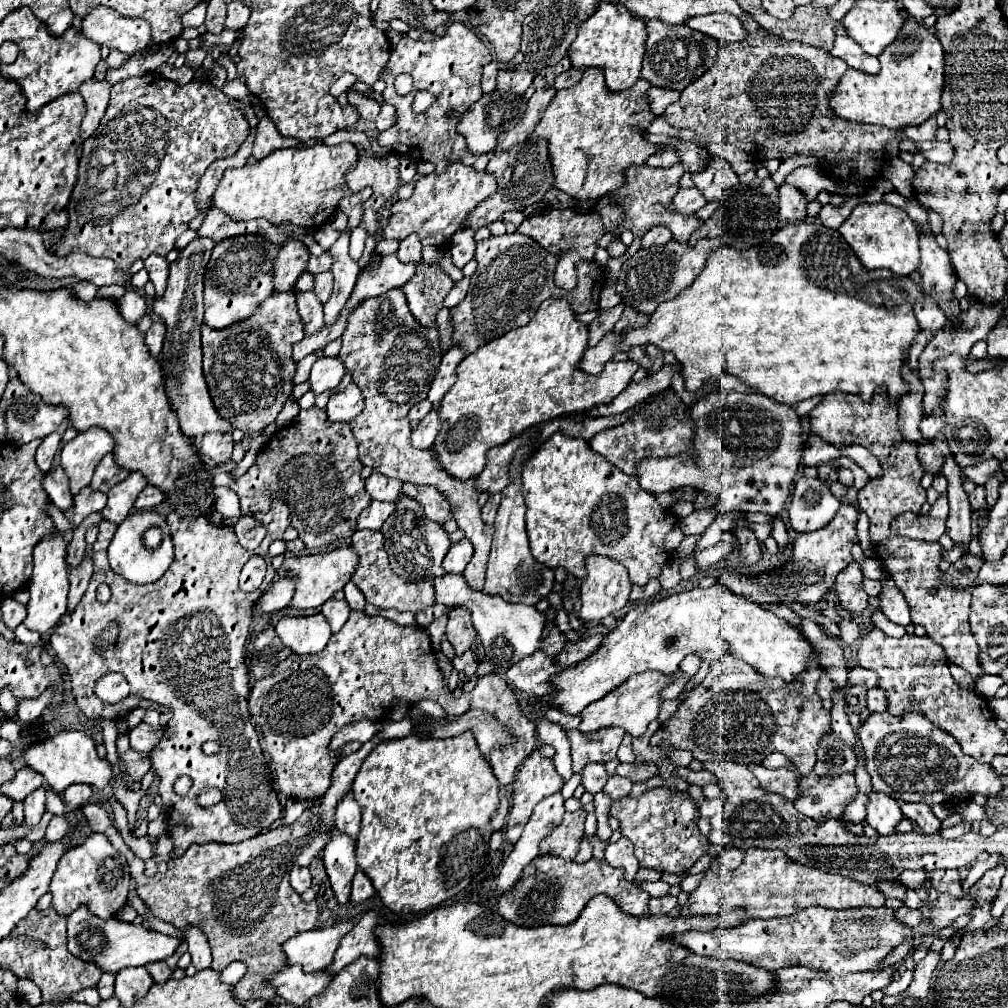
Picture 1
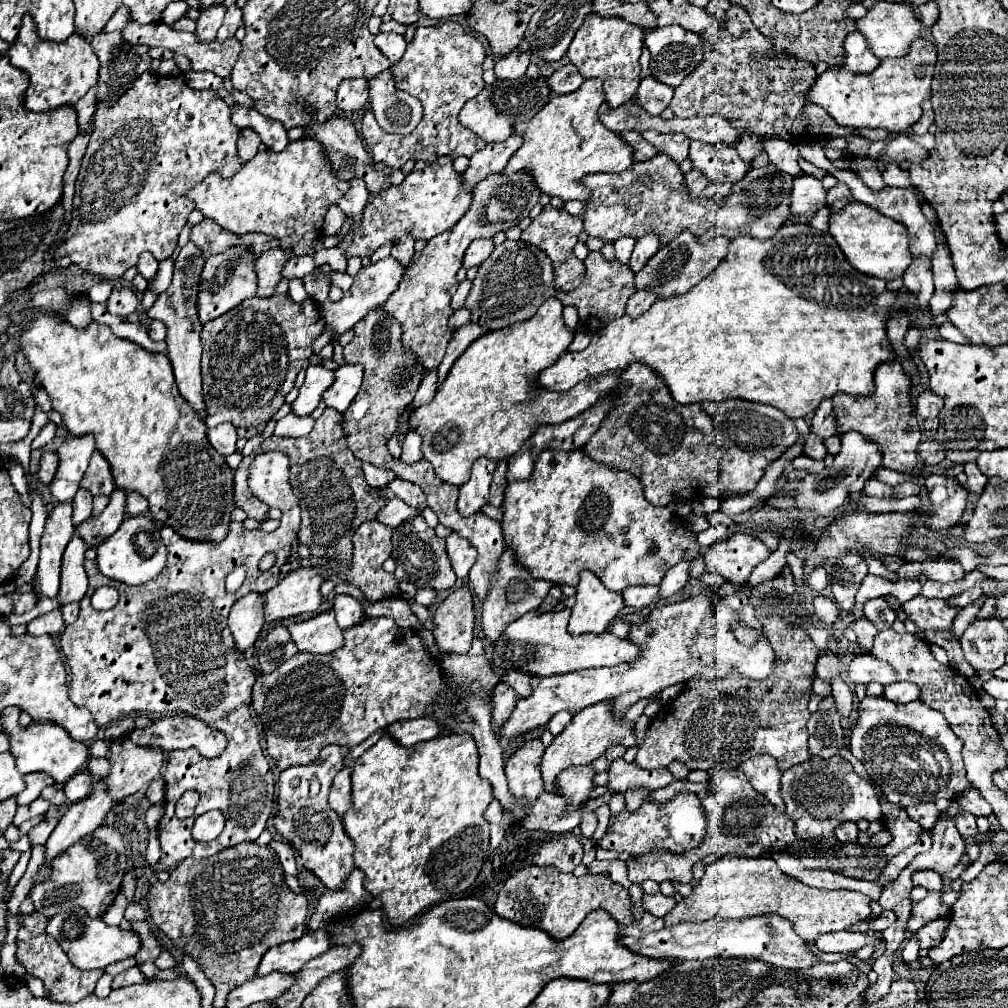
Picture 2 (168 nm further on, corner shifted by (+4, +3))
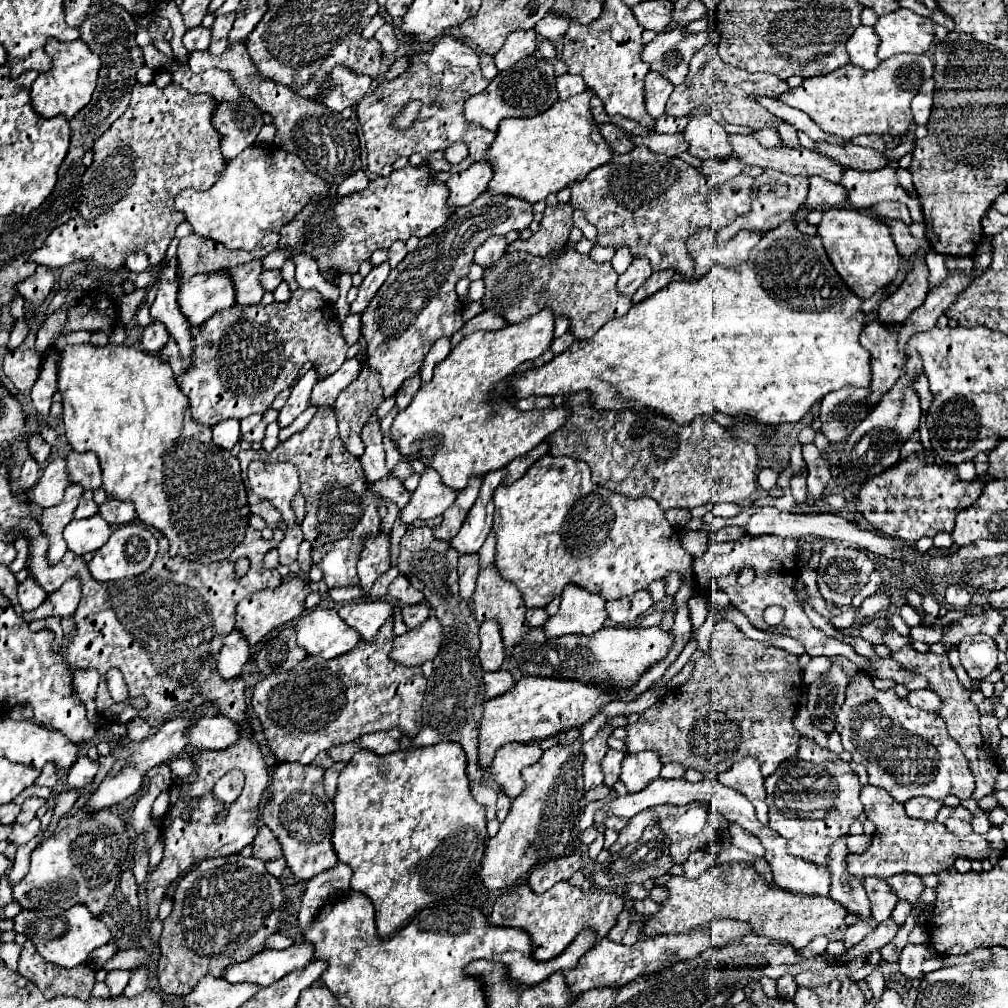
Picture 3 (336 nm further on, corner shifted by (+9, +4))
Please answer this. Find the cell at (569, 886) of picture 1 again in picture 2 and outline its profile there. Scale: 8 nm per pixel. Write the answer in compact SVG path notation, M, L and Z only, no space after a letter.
M530 865L518 869L504 883L494 903L494 911L500 917L510 919L518 925L544 929L550 935L554 935L554 939L566 939L594 909L608 911L622 927L630 925L634 921L632 905L634 903L628 895L628 889L624 889L620 883L614 883L608 873L598 873L598 875L586 873L582 877L576 877L572 873L562 873L556 867Z

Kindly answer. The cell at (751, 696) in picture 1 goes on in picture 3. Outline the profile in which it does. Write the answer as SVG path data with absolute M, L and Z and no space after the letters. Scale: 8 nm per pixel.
M723 620L715 628L713 652L703 654L695 662L693 676L683 686L679 686L675 694L665 694L651 708L647 708L635 724L627 726L627 748L631 754L643 750L659 752L663 764L677 762L683 768L695 768L701 774L721 774L729 770L733 762L739 762L745 756L755 756L761 766L761 774L767 778L783 760L797 754L799 732L793 728L793 716L803 692L801 686L803 678L797 656L749 640L745 634L741 634L741 630L737 630L733 622Z

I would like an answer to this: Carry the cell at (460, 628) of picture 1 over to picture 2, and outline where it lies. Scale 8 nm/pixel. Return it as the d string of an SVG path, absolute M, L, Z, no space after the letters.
M454 589L434 613L434 639L446 653L468 653L474 631L474 605L470 589Z

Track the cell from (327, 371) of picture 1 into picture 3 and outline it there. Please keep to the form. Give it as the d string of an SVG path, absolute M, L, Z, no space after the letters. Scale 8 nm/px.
M311 368L291 390L291 396L289 400L285 402L285 406L279 410L279 426L285 428L289 426L301 412L305 412L309 408L309 396L311 396L311 390L317 382L317 372Z

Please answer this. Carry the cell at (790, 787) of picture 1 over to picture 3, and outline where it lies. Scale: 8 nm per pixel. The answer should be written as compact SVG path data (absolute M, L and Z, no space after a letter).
M753 756L743 758L741 762L733 764L731 770L719 774L719 782L745 794L749 802L753 804L759 822L767 824L767 804L765 804L765 786L763 786L763 776L759 772L759 764Z

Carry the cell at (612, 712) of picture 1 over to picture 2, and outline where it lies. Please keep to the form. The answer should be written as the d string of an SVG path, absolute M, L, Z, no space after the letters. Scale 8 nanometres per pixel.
M608 699L608 701L596 703L594 707L586 707L586 711L580 711L578 715L574 715L574 719L566 727L566 731L562 731L558 737L554 737L554 741L546 747L544 757L542 757L542 763L540 763L546 791L556 791L554 781L556 781L556 775L562 769L568 769L572 765L592 763L594 759L598 759L606 751L606 747L610 743L622 743L624 747L634 747L636 745L634 721L632 723L626 723L624 717L614 715L614 707L612 705L614 703L610 703L610 699Z

